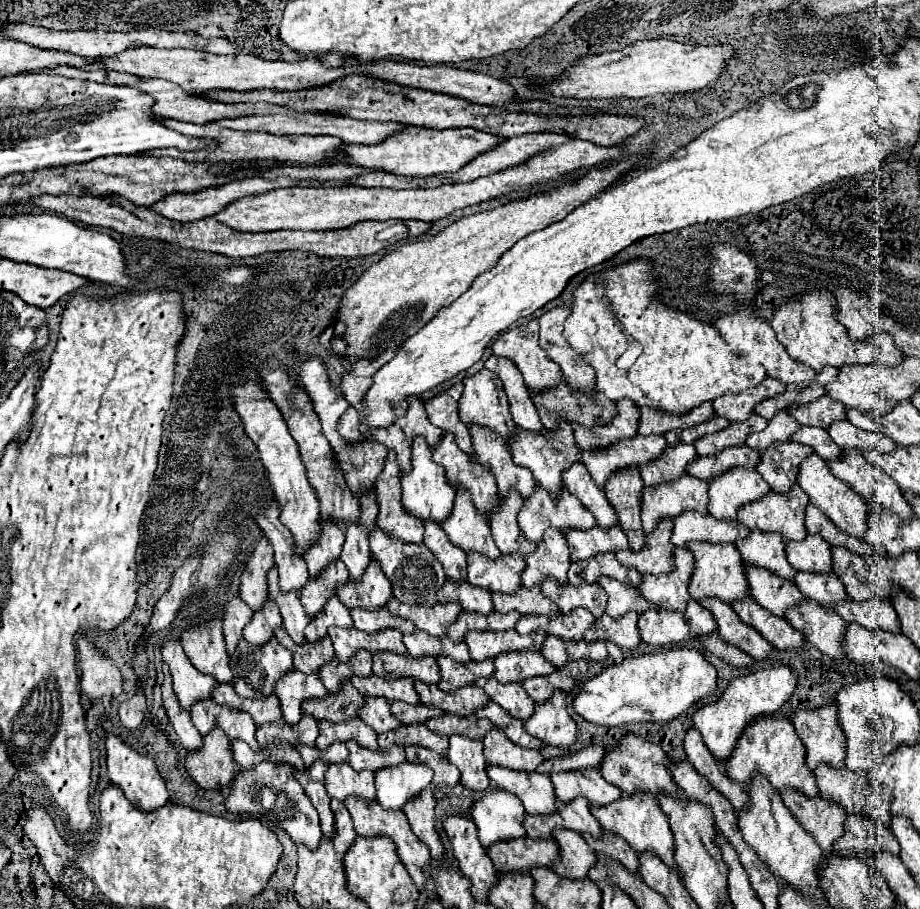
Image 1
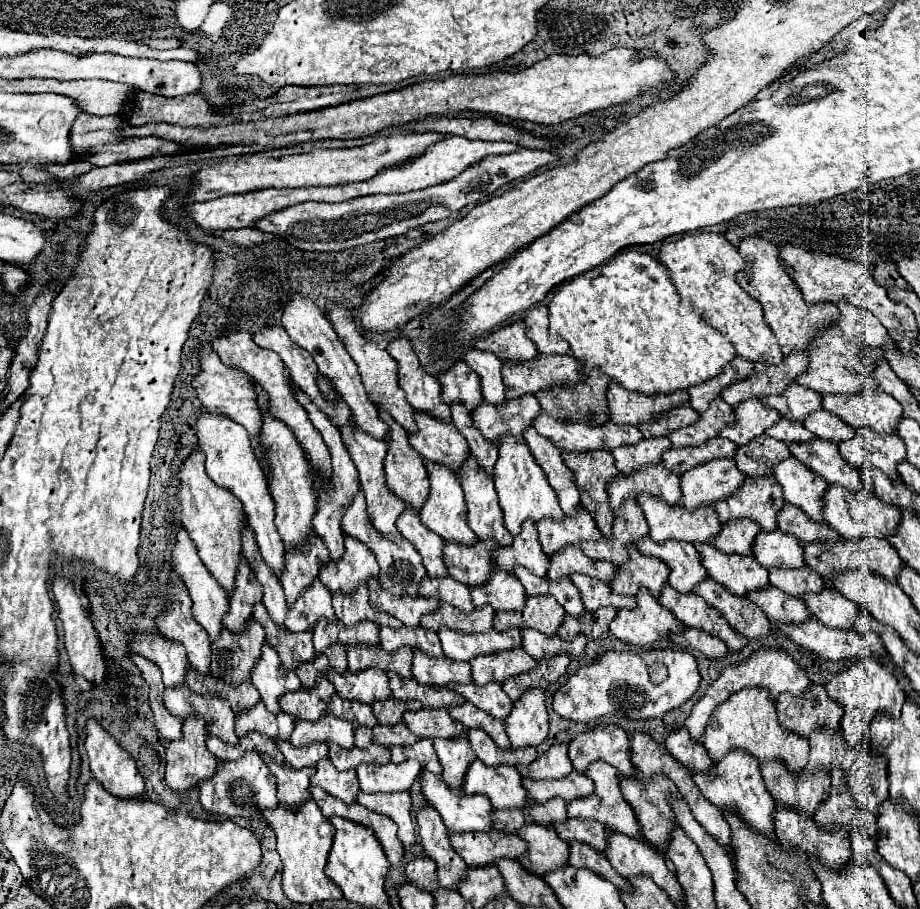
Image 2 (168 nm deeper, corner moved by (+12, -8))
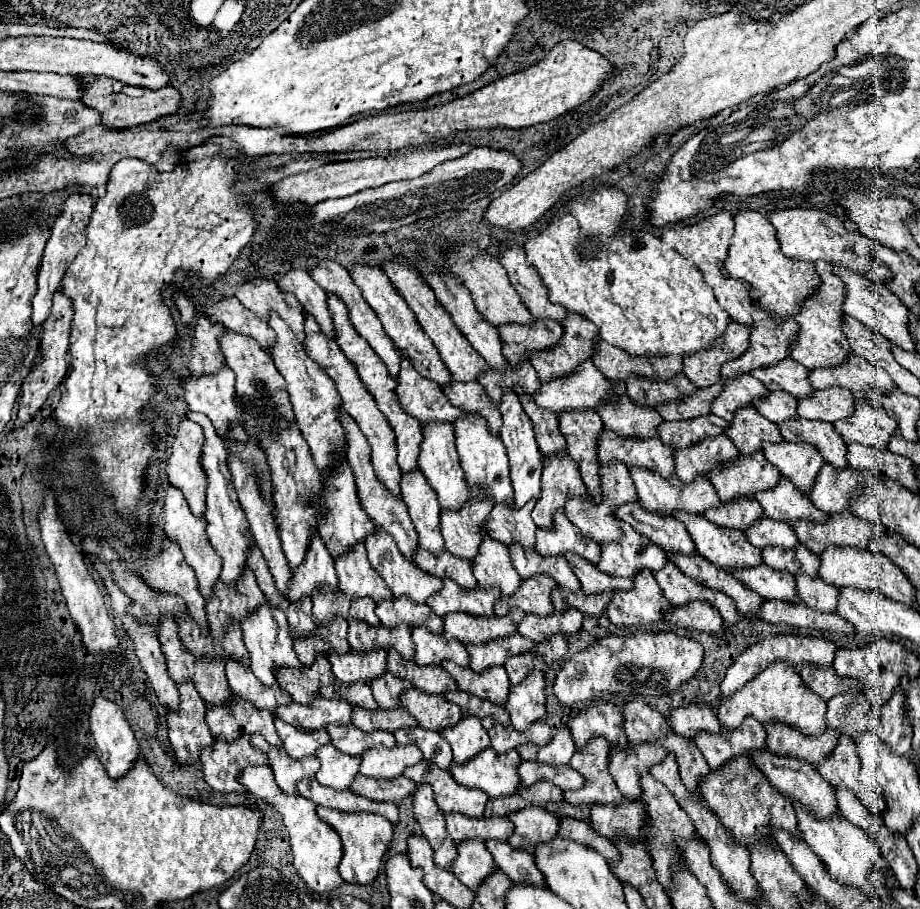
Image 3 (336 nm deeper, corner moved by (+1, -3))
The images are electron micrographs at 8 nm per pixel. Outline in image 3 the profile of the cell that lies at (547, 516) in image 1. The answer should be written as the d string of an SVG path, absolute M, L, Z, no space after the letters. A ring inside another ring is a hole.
M505 389L501 395L499 411L503 417L503 425L499 427L499 437L507 449L509 455L509 469L511 469L511 485L515 489L515 507L523 507L531 497L537 497L541 493L541 463L543 455L537 447L535 433L531 427L531 421L527 419L527 413L521 407L519 397L513 393L513 389Z

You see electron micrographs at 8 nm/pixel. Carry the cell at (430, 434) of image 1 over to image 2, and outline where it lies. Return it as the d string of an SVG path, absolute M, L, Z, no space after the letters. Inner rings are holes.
M334 304L334 308L330 308L330 312L328 312L328 318L332 320L332 326L334 326L336 334L340 336L340 340L344 342L348 354L352 356L352 360L358 366L358 374L362 378L362 384L366 388L366 394L368 394L370 402L374 406L382 406L408 434L414 434L418 430L416 420L414 420L414 410L410 408L410 404L404 398L404 392L398 386L398 364L396 364L396 360L386 350L380 350L374 342L368 342L368 340L362 338L362 334L356 328L356 322L352 320L346 306Z

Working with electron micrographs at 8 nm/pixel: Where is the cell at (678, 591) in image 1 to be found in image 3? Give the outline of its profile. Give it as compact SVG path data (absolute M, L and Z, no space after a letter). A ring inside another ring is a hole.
M625 521L619 523L623 535L619 541L601 543L601 559L597 567L609 575L633 577L639 569L659 571L667 563L667 555L661 547L637 533Z

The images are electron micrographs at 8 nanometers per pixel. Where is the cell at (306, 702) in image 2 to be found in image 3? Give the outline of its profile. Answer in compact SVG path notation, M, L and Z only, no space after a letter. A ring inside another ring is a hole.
M317 655L311 667L279 667L275 677L281 689L287 689L293 701L301 705L309 705L323 685L331 685L335 681L325 655Z

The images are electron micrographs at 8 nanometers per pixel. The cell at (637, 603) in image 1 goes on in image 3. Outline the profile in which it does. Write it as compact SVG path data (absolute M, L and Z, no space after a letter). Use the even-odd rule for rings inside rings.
M565 553L573 573L581 581L581 587L585 593L597 593L597 591L617 591L617 589L629 589L633 585L631 579L627 577L611 577L607 573L601 573L593 563L587 559L575 555L575 553Z

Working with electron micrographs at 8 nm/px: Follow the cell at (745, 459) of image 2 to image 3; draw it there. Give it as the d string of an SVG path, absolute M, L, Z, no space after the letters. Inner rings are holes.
M739 407L733 421L725 429L725 435L737 445L737 449L743 455L751 455L755 451L761 451L763 441L779 443L781 433L777 431L777 425L759 415L755 407Z

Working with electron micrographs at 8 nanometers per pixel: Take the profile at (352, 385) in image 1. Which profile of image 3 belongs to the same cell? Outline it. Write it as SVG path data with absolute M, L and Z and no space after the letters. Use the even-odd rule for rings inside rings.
M289 269L283 275L275 275L275 281L285 293L293 293L299 299L303 309L317 319L317 323L321 325L321 331L325 335L335 337L331 311L327 307L327 293L311 279L311 275L307 271Z

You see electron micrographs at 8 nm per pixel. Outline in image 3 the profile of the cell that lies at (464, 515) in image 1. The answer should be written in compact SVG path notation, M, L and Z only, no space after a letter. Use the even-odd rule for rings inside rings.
M431 421L423 425L423 443L419 451L419 469L427 477L429 485L435 489L437 499L443 509L459 507L465 497L469 497L469 489L465 483L465 475L459 465L457 449L455 449L455 435L453 435L453 423L449 421Z

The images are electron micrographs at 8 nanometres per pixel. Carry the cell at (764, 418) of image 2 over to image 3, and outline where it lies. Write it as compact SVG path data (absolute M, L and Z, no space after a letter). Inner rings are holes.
M749 373L737 375L733 379L721 377L723 391L721 395L711 403L711 413L723 417L727 423L733 419L735 409L743 405L751 405L753 399L759 399L761 395L767 395L769 391Z

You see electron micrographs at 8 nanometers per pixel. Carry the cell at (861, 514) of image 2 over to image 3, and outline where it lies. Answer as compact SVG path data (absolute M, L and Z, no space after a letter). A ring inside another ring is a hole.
M825 463L815 477L809 499L817 509L825 513L841 513L843 509L849 509L849 495L855 489L873 483L873 479L875 473L857 471L851 467L835 469L833 465Z

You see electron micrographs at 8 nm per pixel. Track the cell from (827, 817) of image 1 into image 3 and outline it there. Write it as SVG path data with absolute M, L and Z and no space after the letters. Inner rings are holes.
M767 721L763 727L767 731L765 745L771 753L799 757L813 765L817 765L825 755L829 755L829 751L833 751L839 739L839 733L835 729L825 729L821 735L811 737L805 733L801 735L797 727L785 723Z

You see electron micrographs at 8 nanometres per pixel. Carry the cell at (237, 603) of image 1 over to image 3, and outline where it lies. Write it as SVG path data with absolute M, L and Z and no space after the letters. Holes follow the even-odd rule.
M167 485L165 489L165 505L163 505L163 519L165 519L165 533L169 539L173 539L175 543L179 543L187 563L195 569L197 573L197 579L199 579L199 589L203 593L205 599L211 597L213 593L213 587L219 579L219 573L221 573L221 559L215 555L215 551L209 547L209 539L205 535L205 517L195 517L191 511L189 511L189 505L185 503L185 497L181 495L181 491L173 485Z

